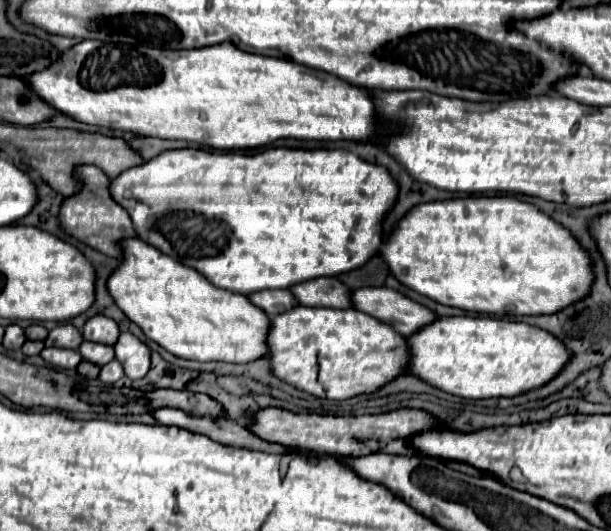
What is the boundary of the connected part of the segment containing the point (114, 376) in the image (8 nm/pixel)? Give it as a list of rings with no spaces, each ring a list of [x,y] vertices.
[[[111,360],[111,362],[109,362],[107,366],[103,366],[101,372],[99,372],[99,380],[105,382],[105,384],[113,384],[113,382],[117,382],[121,376],[123,376],[123,368],[121,368],[121,364],[119,364],[117,360]]]

